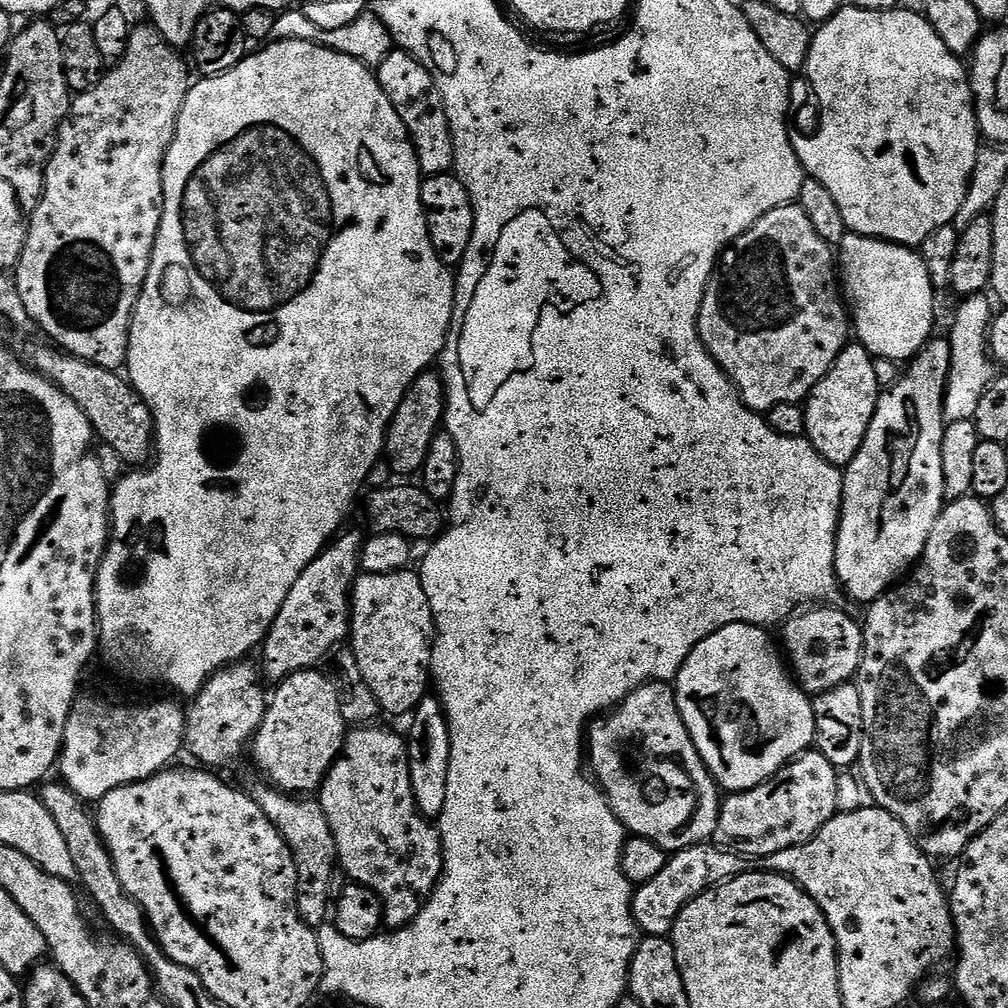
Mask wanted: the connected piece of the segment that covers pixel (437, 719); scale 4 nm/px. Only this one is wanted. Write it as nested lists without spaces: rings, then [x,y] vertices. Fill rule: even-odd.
[[[435,694],[424,695],[411,720],[412,725],[406,731],[410,786],[414,790],[414,802],[420,813],[428,821],[436,822],[442,814],[442,806],[446,806],[446,774],[450,768],[450,732],[440,697]]]

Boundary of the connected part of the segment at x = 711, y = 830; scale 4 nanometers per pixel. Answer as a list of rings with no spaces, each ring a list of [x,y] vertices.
[[[671,683],[644,684],[621,700],[603,718],[593,719],[586,732],[586,748],[592,751],[591,775],[595,783],[631,835],[646,838],[669,854],[711,841],[715,837],[722,792],[708,773],[708,767],[702,762],[682,722]]]

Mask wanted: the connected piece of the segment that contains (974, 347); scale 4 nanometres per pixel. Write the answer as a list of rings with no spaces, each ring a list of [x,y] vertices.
[[[983,293],[963,297],[952,320],[948,334],[951,362],[944,393],[944,419],[948,422],[973,419],[979,399],[996,377],[996,366],[987,350],[987,330],[991,328],[994,307],[986,297]]]

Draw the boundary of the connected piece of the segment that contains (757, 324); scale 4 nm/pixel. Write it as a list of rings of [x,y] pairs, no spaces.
[[[799,203],[770,210],[724,249],[704,292],[699,330],[700,341],[736,385],[751,412],[767,414],[774,406],[803,405],[814,386],[826,378],[850,342],[850,312],[838,283],[833,245],[818,235]]]

